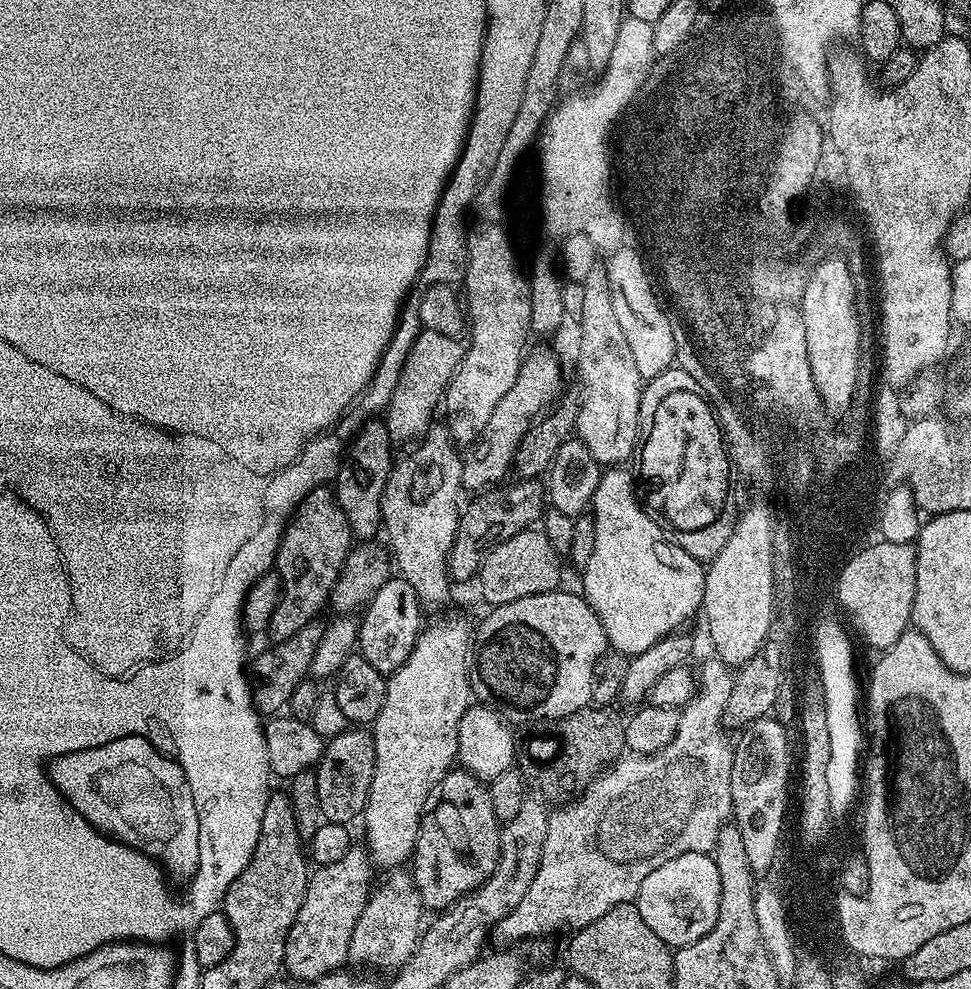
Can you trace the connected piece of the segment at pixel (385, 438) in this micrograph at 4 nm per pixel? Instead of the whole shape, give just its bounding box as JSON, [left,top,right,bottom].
[334,418,394,542]

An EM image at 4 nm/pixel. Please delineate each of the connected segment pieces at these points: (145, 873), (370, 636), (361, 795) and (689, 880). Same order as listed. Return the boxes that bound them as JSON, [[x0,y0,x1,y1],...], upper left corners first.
[[59,732,204,912],[359,578,422,674],[314,726,375,826],[634,852,722,949]]

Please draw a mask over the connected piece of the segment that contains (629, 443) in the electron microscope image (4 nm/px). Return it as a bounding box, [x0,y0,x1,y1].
[574,271,642,466]

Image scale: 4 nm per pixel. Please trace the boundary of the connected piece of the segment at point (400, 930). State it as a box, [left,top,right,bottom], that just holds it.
[349,870,426,970]

